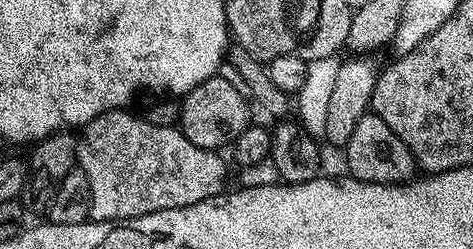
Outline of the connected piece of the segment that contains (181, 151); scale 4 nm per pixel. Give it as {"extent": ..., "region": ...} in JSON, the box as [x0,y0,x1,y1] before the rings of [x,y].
{"extent":[77,108,226,222],"region":[[[122,108],[120,110],[109,110],[106,114],[99,115],[80,131],[77,138],[77,166],[87,176],[87,180],[91,184],[91,212],[89,216],[92,221],[122,222],[139,216],[147,216],[151,212],[163,212],[171,208],[187,208],[187,204],[199,204],[199,200],[207,200],[226,189],[225,162],[220,158],[222,155],[218,151],[199,148],[199,144],[191,144],[191,140],[187,140],[187,136],[183,136],[177,126],[159,128],[155,124],[151,124],[148,117],[136,118],[135,115],[128,114],[129,112],[128,109]]]}

